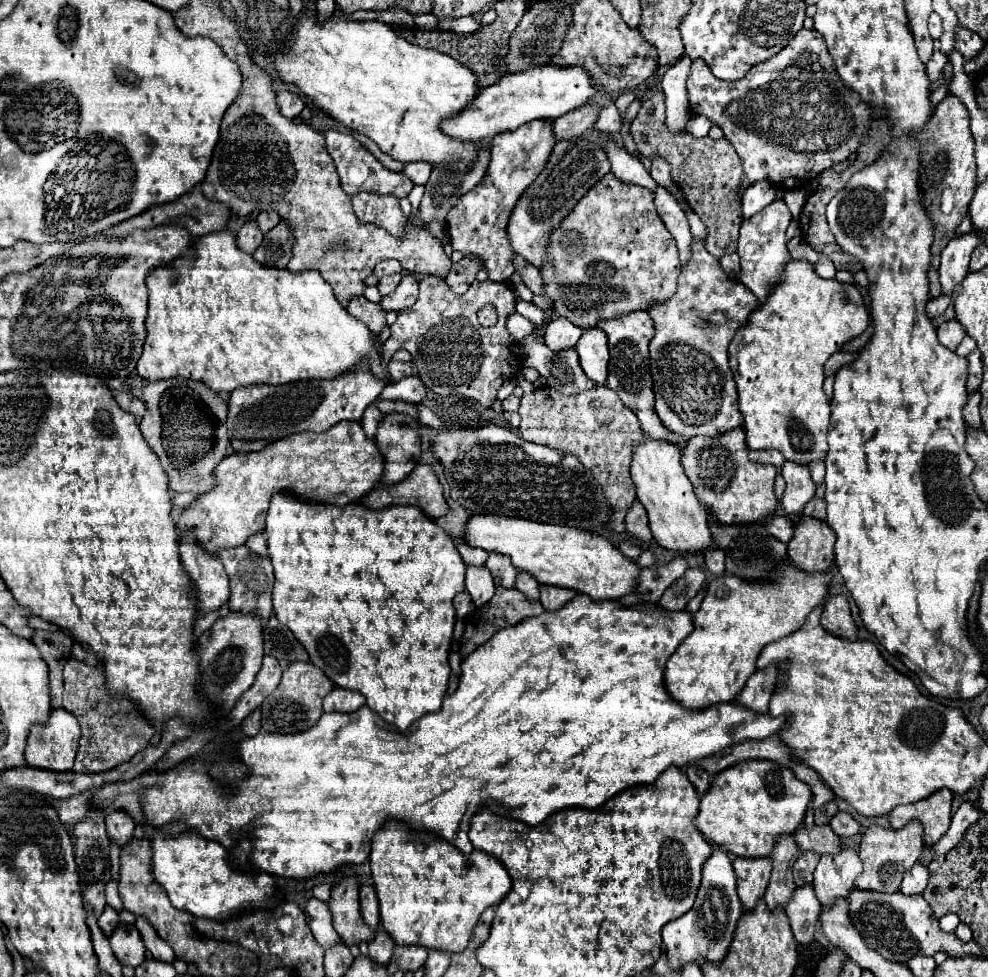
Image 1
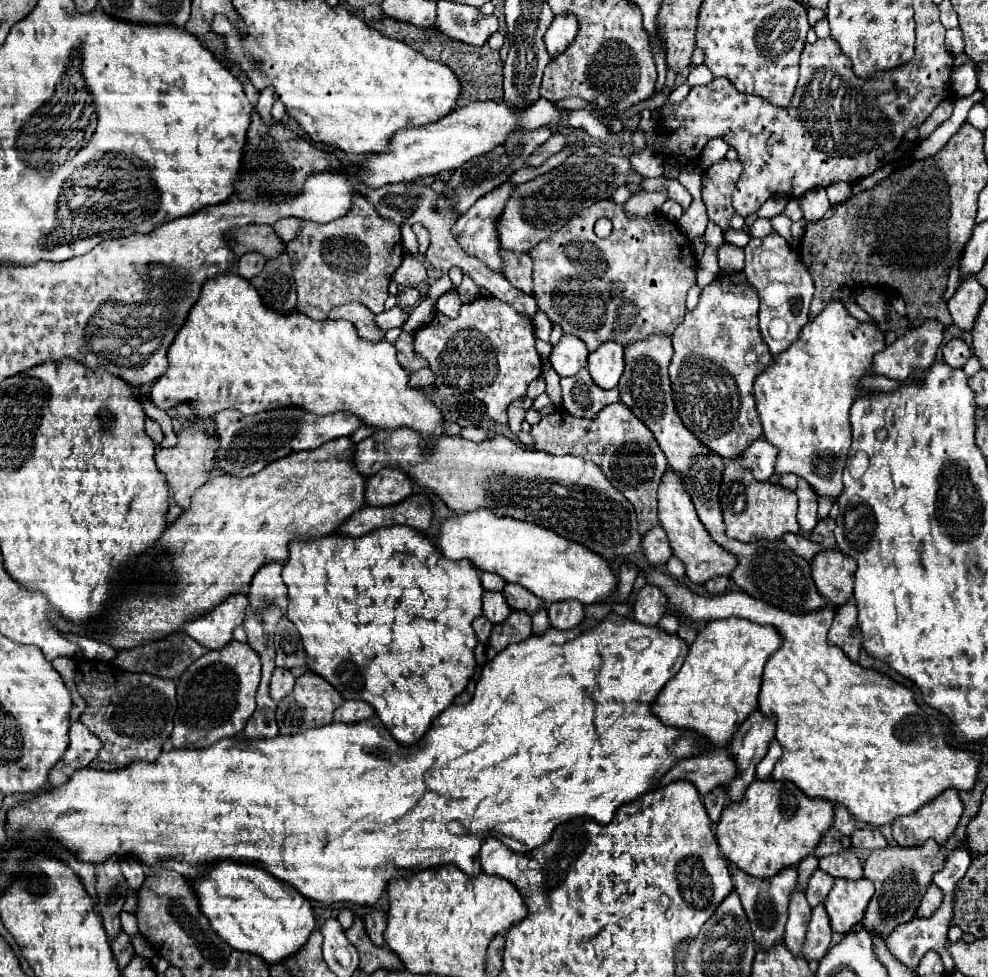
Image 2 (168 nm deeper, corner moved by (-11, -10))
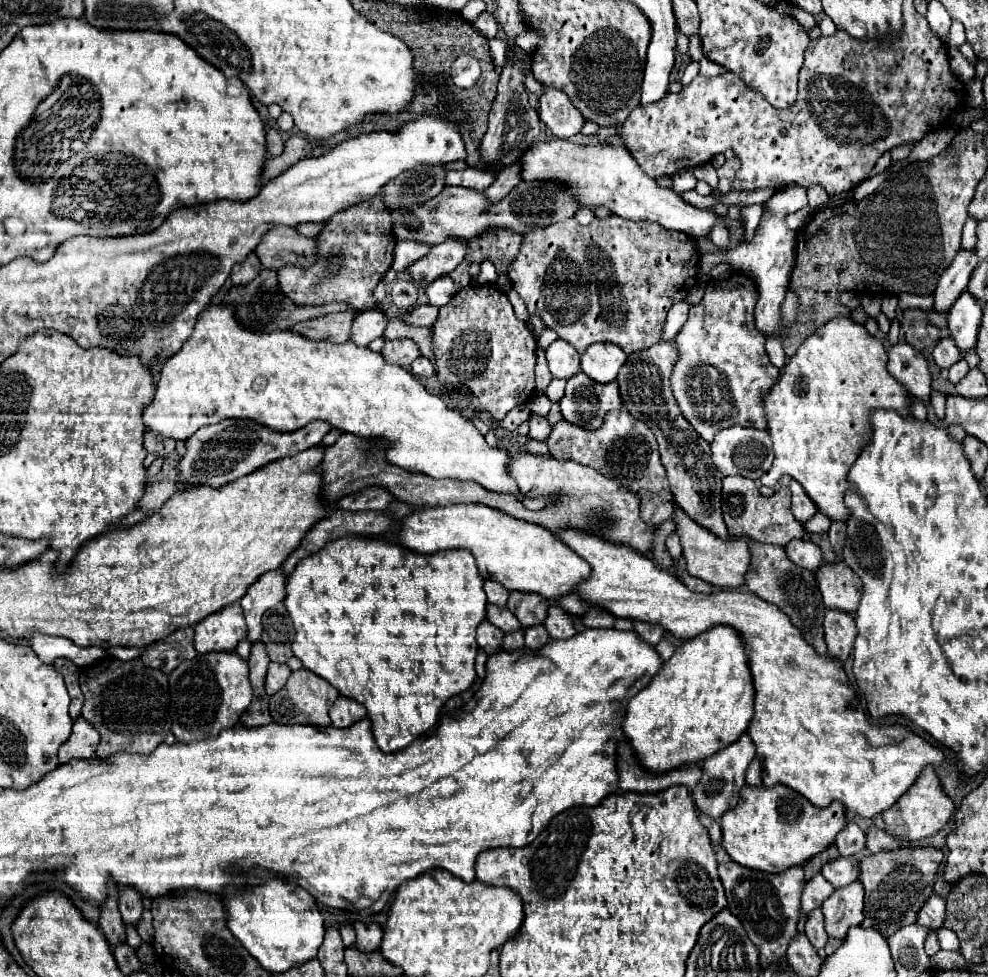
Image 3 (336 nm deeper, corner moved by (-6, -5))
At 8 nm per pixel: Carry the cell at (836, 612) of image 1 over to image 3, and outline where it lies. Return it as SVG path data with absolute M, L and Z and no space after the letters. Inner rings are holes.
M828 608L826 610L826 620L824 620L824 634L826 634L828 654L836 656L844 662L850 656L854 638L858 634L852 614L848 614L844 610Z

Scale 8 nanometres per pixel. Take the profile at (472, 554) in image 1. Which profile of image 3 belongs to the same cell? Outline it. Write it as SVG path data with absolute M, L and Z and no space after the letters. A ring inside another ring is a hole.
M490 578L484 580L484 592L488 596L488 602L490 604L496 604L496 606L504 606L506 600L508 600L508 590L498 584L498 582L492 582Z

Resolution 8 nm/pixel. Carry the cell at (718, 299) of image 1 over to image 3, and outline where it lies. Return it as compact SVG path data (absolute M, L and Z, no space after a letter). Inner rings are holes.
M734 272L730 286L728 280L712 280L674 338L678 360L670 374L672 390L684 418L706 442L712 442L718 430L732 424L766 430L760 394L776 382L780 370L772 368L764 338L754 326L756 302L758 288L750 276Z

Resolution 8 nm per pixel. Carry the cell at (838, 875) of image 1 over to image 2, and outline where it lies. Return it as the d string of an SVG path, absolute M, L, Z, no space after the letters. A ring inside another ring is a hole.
M869 879L835 881L829 897L825 899L825 909L833 931L845 935L853 929L853 925L857 925L863 919L865 907L873 897L873 889L875 885Z

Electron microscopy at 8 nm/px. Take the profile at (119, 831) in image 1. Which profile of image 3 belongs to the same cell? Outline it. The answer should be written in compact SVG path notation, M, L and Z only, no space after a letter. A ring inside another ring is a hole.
M124 886L118 890L118 906L120 914L126 924L136 924L142 916L142 896L136 890L130 890L130 886Z

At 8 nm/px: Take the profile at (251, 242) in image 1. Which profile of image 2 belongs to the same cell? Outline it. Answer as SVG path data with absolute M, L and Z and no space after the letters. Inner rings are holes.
M245 253L243 257L239 257L237 273L243 279L253 279L255 275L259 275L259 271L263 269L263 265L265 265L263 255L259 255L259 253Z

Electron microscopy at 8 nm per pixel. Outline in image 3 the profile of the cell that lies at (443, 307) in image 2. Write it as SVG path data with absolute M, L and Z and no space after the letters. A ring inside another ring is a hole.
M424 304L424 306L416 306L410 314L406 314L402 320L406 324L414 324L414 326L428 326L432 328L432 324L436 322L438 318L438 310L436 306L430 306L430 304Z

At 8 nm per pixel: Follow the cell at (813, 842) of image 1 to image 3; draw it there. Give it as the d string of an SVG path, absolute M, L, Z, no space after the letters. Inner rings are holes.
M838 856L836 860L830 860L820 872L834 888L840 888L858 878L858 862L854 860L854 856L852 858Z

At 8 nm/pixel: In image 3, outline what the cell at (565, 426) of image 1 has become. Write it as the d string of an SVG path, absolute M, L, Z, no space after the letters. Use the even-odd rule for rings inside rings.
M626 406L610 410L598 430L586 430L566 420L560 420L552 426L550 436L544 442L554 458L568 458L580 462L608 478L614 478L616 482L622 482L622 486L628 486L630 492L640 498L640 514L646 524L660 526L662 522L670 520L672 494L668 488L666 470L662 470L658 444L654 442L654 434L650 434L644 422L638 422L636 418L632 418L632 414L626 414Z

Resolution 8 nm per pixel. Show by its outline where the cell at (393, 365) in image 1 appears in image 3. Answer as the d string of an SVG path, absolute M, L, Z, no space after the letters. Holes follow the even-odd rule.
M418 358L414 364L412 364L412 372L416 374L416 376L434 376L434 366L432 366L432 362L428 360L428 358Z

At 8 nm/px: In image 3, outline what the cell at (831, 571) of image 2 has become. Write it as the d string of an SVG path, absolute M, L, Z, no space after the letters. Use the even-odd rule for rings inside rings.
M844 562L822 564L816 570L816 580L818 580L818 588L822 592L826 608L846 610L850 614L858 608L862 582L858 574L850 570L850 566L846 566Z

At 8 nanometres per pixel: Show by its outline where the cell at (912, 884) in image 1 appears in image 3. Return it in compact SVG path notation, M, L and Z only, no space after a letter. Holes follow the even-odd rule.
M932 894L926 900L926 904L922 906L922 910L918 912L916 922L922 924L922 926L928 926L932 930L938 930L942 926L942 922L944 922L944 912L946 912L944 898L938 896L938 894Z

